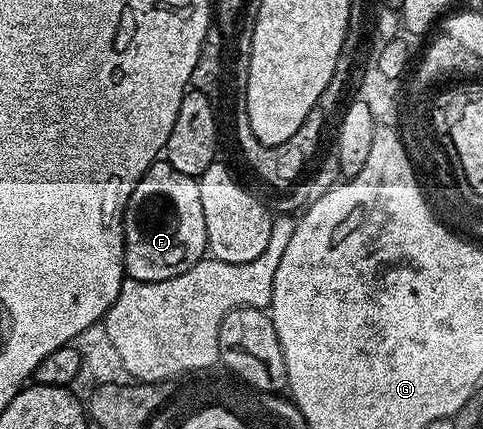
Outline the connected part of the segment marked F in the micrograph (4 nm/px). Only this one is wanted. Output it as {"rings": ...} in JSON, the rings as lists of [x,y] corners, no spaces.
{"rings":[[[166,159],[156,160],[141,174],[127,206],[121,210],[121,224],[123,268],[133,281],[173,279],[204,260],[208,252],[199,182],[189,175],[181,175]]]}

